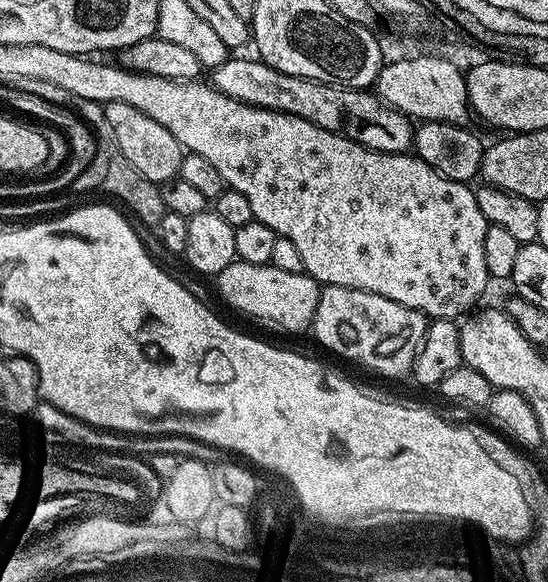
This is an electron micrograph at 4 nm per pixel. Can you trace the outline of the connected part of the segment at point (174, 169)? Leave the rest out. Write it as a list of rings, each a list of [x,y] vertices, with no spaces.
[[[110,102],[103,105],[104,120],[108,123],[108,128],[112,131],[112,136],[116,139],[116,148],[122,155],[128,159],[128,164],[137,172],[137,177],[144,177],[150,182],[163,186],[170,180],[175,180],[180,175],[180,163],[184,157],[185,149],[174,138],[174,134],[170,134],[170,130],[166,130],[166,126],[162,126],[154,120],[152,116],[147,116],[142,110],[136,110],[134,106],[126,106],[126,102]]]

